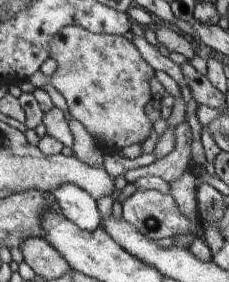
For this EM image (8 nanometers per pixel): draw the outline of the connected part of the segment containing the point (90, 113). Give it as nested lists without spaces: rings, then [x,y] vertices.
[[[76,25],[63,28],[50,39],[50,58],[58,63],[50,78],[53,88],[66,101],[66,108],[95,141],[122,150],[143,143],[152,133],[152,121],[144,107],[152,99],[152,66],[128,39],[114,34],[94,34]]]

